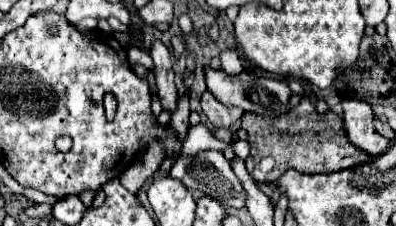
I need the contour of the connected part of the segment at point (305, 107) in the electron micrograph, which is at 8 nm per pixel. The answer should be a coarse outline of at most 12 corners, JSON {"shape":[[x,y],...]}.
{"shape":[[310,97],[280,117],[244,113],[246,169],[334,173],[372,159]]}

